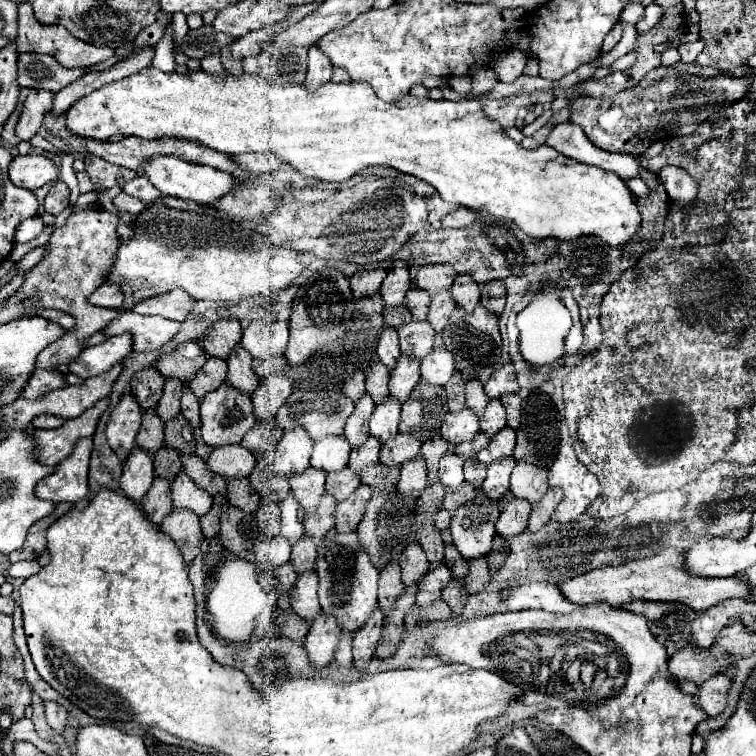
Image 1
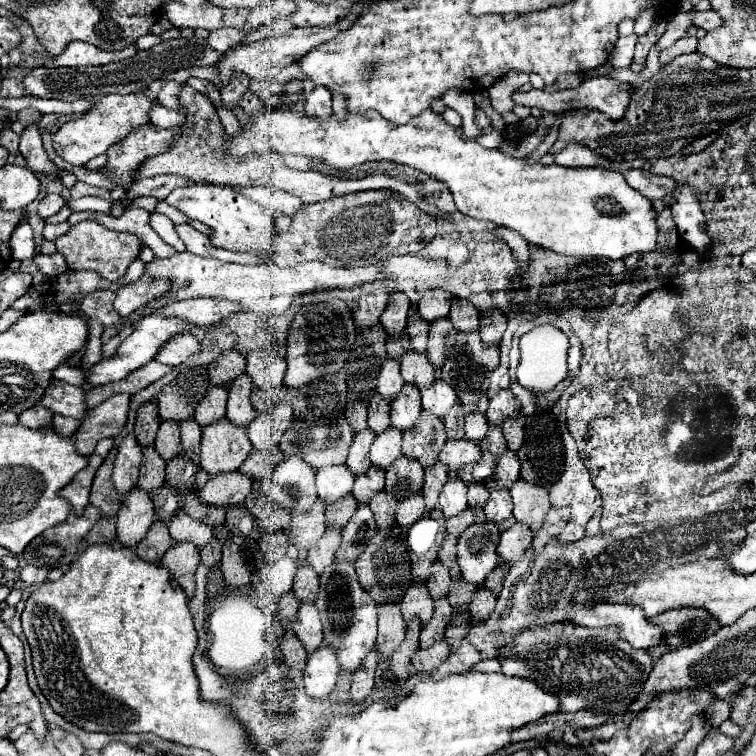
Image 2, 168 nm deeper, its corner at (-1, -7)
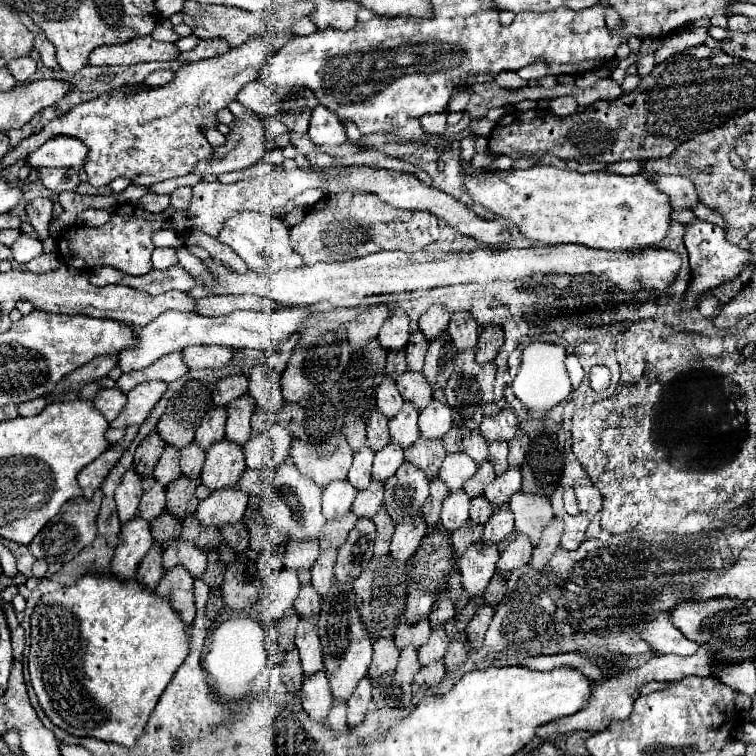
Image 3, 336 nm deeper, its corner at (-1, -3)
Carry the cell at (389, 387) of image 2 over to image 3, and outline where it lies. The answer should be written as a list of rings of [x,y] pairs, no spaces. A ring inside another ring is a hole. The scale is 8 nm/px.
[[[385,376],[381,386],[377,388],[377,410],[385,416],[385,418],[393,418],[399,414],[403,406],[403,400],[401,400],[401,394],[397,392],[395,388],[395,382]]]

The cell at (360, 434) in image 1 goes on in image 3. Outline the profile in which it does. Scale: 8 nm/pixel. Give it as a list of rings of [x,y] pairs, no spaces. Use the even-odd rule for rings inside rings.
[[[363,448],[355,454],[353,458],[353,466],[349,470],[349,476],[347,480],[357,488],[357,490],[363,490],[369,486],[371,482],[371,464],[373,464],[373,452],[369,448]]]

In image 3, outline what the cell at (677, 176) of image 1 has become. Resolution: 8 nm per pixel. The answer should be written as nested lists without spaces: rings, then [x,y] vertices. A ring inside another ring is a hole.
[[[697,220],[693,224],[687,224],[687,234],[685,234],[685,246],[689,252],[689,262],[691,262],[691,280],[689,286],[685,290],[683,302],[681,302],[681,312],[691,312],[693,308],[697,308],[697,302],[701,298],[701,294],[731,282],[733,278],[737,278],[751,262],[751,252],[749,250],[741,250],[735,244],[729,244],[725,238],[725,230],[717,224],[709,224],[703,220]]]

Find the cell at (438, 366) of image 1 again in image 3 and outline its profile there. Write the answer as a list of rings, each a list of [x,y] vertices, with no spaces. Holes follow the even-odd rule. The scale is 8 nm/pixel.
[[[433,400],[425,412],[419,414],[419,432],[423,438],[441,440],[451,428],[451,408],[441,400]]]

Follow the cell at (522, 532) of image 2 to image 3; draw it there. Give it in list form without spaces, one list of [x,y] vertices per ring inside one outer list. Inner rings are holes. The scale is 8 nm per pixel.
[[[515,536],[511,542],[507,542],[505,550],[501,552],[501,558],[497,562],[497,572],[505,574],[509,570],[529,564],[531,552],[533,552],[533,546],[529,544],[529,540],[525,540],[525,536]]]

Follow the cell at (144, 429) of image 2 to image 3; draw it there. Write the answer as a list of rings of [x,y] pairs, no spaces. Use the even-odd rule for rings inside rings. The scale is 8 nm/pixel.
[[[157,432],[149,434],[135,452],[135,460],[133,460],[135,472],[143,478],[149,478],[161,458],[163,450],[165,450],[165,442],[161,440],[161,436]]]

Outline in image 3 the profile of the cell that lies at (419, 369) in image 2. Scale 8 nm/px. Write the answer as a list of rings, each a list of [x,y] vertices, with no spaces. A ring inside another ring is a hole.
[[[405,372],[397,378],[397,390],[405,402],[413,402],[417,410],[425,410],[433,400],[433,390],[421,372]]]

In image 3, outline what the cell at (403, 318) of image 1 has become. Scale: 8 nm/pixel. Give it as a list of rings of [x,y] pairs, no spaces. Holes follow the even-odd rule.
[[[389,352],[387,354],[387,376],[397,378],[401,374],[405,374],[407,364],[405,364],[405,352]]]

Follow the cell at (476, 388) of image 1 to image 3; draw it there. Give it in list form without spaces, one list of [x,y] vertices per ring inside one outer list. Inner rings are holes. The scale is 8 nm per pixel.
[[[469,432],[465,438],[463,438],[463,452],[469,454],[477,464],[485,462],[489,458],[489,452],[487,452],[487,442],[485,438],[481,436],[481,432]]]

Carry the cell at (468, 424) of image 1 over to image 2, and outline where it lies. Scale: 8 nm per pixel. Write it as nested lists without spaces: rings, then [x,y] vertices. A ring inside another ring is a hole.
[[[461,438],[461,440],[447,440],[443,450],[439,452],[439,460],[449,466],[449,470],[457,470],[463,464],[477,462],[481,458],[479,444]]]

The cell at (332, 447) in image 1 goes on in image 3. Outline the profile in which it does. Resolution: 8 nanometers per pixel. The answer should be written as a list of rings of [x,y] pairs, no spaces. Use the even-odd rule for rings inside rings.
[[[333,482],[323,490],[323,516],[327,520],[337,520],[351,510],[357,490],[347,482]]]

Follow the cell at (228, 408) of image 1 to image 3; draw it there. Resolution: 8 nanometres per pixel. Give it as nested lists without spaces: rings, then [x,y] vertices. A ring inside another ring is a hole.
[[[221,440],[219,444],[213,444],[207,450],[201,482],[211,492],[223,488],[235,488],[243,470],[245,470],[243,448],[229,440]]]

